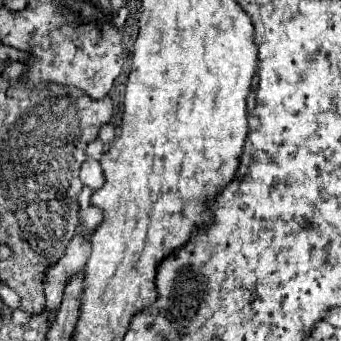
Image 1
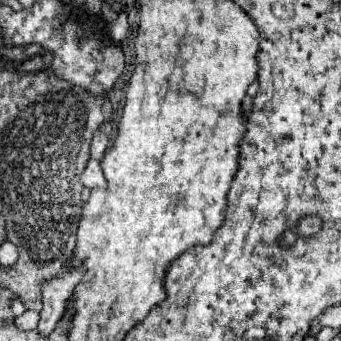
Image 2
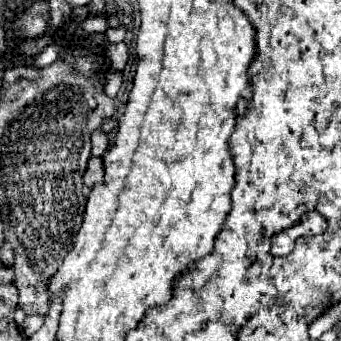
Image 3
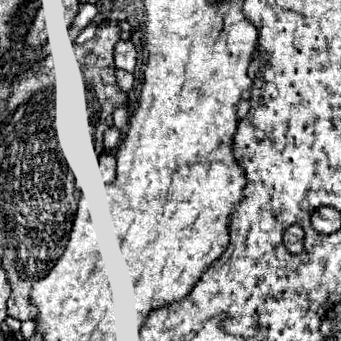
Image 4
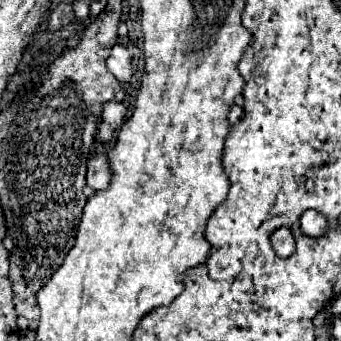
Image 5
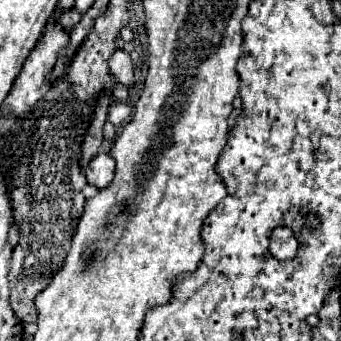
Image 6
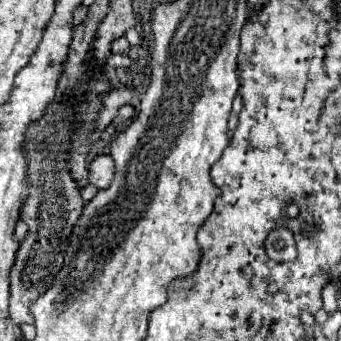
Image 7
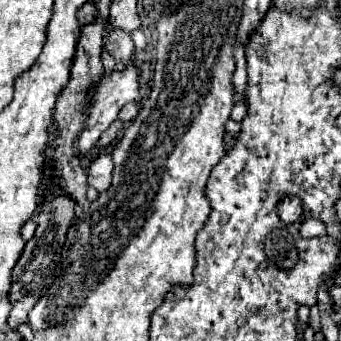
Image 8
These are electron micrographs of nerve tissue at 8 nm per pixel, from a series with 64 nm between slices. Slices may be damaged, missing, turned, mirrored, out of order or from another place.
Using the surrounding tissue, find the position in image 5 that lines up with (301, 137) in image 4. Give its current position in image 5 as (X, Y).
(289, 140)

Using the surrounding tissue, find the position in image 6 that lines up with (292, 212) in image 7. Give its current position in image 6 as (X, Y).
(292, 212)

